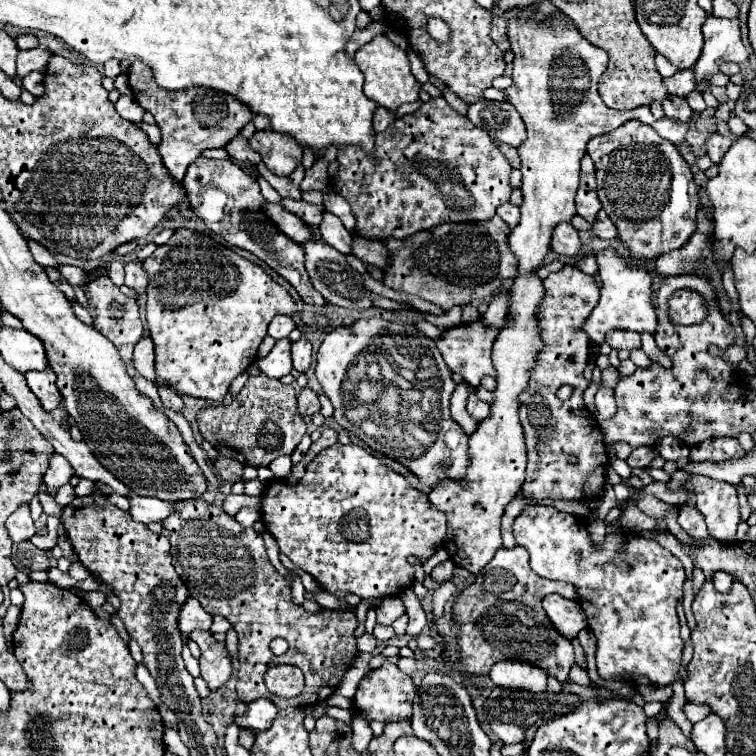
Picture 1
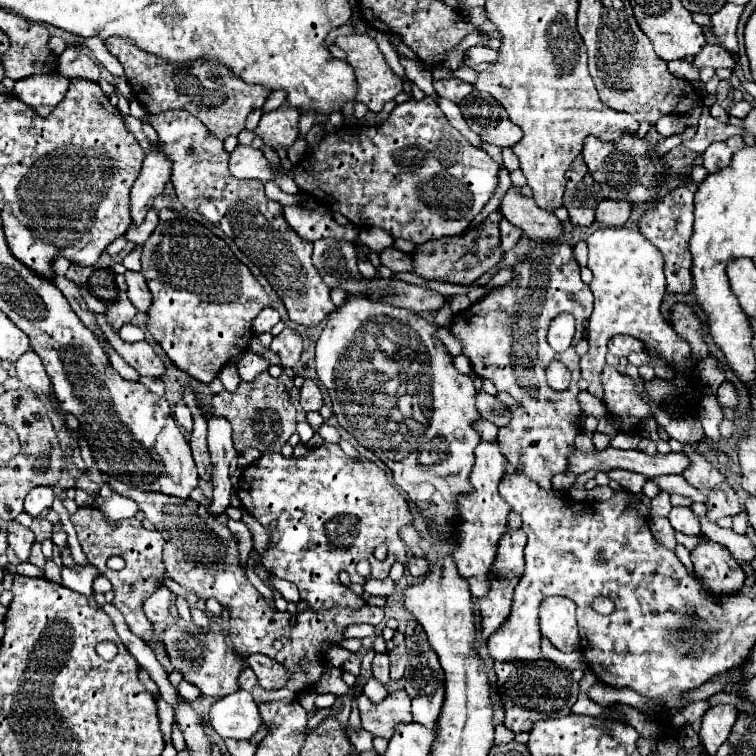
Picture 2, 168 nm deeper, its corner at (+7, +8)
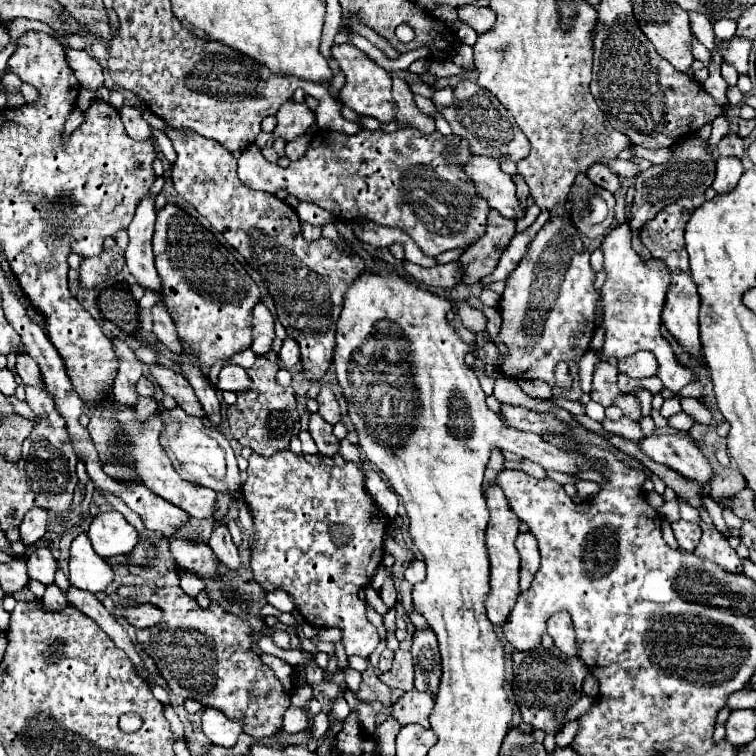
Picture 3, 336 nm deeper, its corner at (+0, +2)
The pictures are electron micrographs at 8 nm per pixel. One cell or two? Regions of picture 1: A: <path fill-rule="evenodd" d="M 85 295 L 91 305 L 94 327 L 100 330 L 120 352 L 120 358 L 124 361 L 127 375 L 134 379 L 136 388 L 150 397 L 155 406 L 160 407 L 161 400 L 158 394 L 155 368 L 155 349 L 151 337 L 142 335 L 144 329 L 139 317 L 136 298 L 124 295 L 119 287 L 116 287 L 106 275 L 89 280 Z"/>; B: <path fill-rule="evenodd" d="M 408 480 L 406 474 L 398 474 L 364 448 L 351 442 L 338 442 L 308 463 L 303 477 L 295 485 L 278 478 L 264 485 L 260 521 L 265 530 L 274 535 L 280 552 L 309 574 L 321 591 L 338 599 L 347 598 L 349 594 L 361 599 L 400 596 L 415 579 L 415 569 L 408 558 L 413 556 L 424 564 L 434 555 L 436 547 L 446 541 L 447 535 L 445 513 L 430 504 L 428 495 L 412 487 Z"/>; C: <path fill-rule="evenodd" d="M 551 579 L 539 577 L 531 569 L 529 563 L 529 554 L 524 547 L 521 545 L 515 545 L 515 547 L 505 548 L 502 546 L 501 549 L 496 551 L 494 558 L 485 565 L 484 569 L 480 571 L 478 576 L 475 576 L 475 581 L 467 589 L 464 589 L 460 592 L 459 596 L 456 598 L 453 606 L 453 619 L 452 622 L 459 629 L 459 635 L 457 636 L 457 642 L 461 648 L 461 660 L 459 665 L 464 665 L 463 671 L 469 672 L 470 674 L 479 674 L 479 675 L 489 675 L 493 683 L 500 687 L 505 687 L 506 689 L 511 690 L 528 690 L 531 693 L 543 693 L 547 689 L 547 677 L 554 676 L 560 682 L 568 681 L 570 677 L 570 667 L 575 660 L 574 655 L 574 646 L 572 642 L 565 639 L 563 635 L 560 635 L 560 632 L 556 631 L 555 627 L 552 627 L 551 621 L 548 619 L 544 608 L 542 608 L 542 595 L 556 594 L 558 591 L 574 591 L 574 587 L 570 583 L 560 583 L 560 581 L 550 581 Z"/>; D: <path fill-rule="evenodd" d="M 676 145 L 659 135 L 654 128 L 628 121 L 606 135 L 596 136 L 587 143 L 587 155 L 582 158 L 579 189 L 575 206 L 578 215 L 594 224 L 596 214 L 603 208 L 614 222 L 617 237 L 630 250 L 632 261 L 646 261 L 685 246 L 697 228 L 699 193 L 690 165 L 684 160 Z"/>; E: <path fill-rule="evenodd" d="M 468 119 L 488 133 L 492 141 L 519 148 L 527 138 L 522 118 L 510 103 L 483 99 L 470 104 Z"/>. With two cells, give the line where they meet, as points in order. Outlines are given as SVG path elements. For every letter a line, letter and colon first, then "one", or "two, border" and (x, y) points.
A: two, border (142, 335), (133, 347), (131, 362), (147, 380), (156, 384)
B: one
C: two, border (489, 674), (490, 668), (498, 660), (518, 658), (539, 666), (548, 676)
D: two, border (587, 155), (593, 163), (596, 194), (603, 207)
E: one

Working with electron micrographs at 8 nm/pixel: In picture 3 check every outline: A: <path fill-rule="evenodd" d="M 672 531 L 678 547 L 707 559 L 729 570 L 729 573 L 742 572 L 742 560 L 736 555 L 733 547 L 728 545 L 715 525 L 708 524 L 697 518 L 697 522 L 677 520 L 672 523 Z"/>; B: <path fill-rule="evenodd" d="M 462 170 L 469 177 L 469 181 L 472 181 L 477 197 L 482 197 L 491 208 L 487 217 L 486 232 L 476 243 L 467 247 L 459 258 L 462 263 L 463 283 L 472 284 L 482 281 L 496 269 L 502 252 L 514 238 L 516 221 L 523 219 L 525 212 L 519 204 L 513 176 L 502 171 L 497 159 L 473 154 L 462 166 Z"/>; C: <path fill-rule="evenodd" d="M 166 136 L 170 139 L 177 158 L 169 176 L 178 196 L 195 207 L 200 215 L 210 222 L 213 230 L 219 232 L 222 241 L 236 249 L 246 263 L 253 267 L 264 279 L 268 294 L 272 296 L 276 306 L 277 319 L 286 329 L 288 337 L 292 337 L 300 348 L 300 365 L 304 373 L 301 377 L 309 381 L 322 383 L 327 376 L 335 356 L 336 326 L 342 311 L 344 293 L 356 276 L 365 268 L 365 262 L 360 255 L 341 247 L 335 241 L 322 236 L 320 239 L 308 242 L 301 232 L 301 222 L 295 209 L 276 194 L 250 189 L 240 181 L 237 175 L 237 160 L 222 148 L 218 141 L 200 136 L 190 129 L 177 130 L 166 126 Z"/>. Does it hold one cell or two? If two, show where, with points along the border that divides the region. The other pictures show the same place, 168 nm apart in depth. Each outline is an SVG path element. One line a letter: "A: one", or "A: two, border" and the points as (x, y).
A: two, border (697, 522), (696, 524), (701, 530), (701, 534), (693, 551)
B: two, border (491, 209), (493, 208), (515, 221)
C: one

